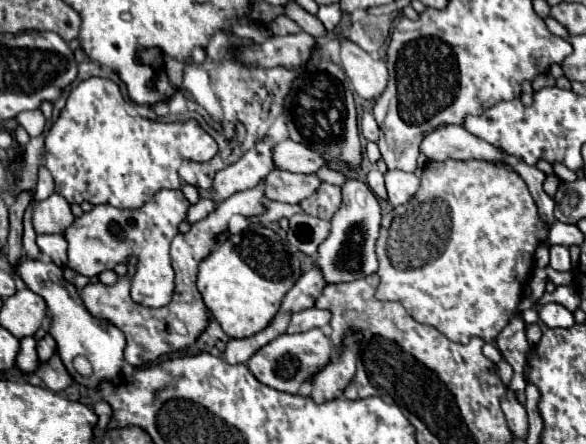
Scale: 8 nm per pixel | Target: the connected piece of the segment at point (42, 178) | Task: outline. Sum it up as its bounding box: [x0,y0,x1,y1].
[35,165,55,201]

